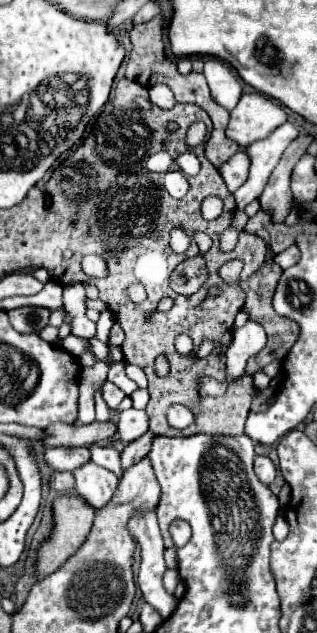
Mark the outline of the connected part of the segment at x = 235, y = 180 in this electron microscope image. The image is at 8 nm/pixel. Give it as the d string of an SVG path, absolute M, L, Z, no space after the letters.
M240 148L232 160L228 160L224 166L220 166L220 174L228 186L230 192L236 192L248 178L250 170L250 156L244 148Z

